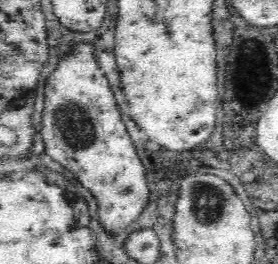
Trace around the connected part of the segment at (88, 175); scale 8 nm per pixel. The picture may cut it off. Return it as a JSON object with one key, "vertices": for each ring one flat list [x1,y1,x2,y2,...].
{"vertices":[[79,43,73,54,61,59,59,69,47,81,45,105,41,129,45,153,92,192,105,232,109,236,121,235,145,208,149,183,145,183,145,165,123,127,114,91,100,64,95,63,91,45]]}

